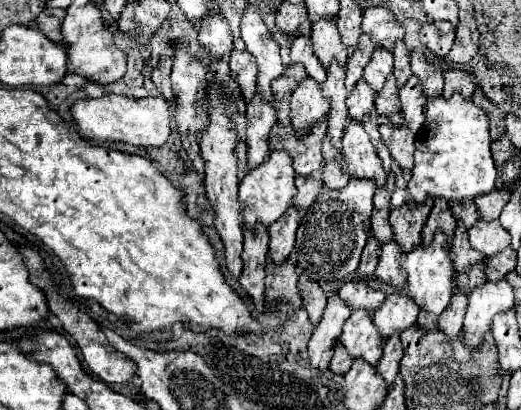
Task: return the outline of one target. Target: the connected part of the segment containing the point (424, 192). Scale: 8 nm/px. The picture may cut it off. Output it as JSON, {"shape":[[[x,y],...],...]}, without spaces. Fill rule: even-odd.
{"shape":[[[454,94],[450,100],[428,100],[426,122],[416,138],[414,170],[408,182],[408,192],[414,204],[424,204],[428,196],[444,198],[446,202],[462,204],[476,196],[490,194],[494,190],[496,168],[490,156],[490,132],[488,118],[482,108],[476,108],[472,100],[464,100]]]}

